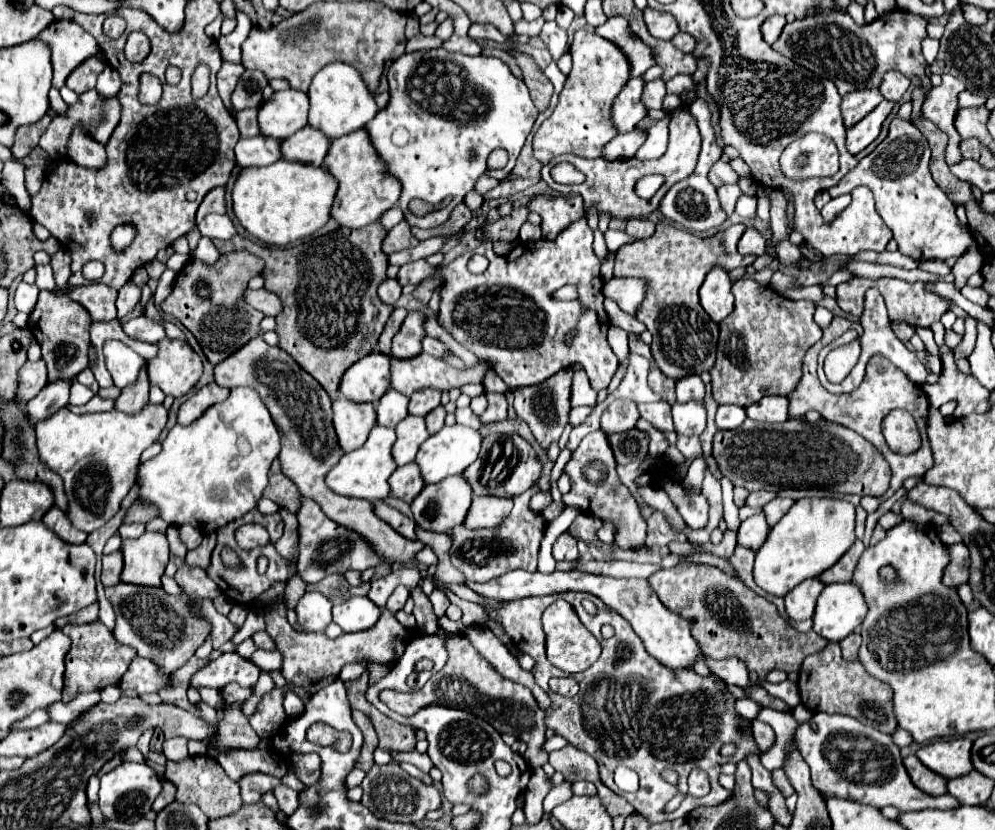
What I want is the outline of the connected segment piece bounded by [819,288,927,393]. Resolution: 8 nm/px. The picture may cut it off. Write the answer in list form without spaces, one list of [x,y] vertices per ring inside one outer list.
[[[870,288],[865,293],[863,315],[861,315],[861,321],[859,321],[859,323],[861,323],[861,327],[863,327],[863,335],[861,335],[861,357],[859,357],[857,365],[851,369],[851,373],[849,373],[849,375],[847,375],[839,385],[829,383],[829,379],[825,377],[825,373],[823,373],[823,359],[827,357],[827,353],[829,353],[831,349],[841,347],[843,343],[849,343],[849,341],[857,339],[857,331],[851,329],[851,331],[847,331],[847,333],[843,333],[837,341],[833,341],[833,347],[823,347],[823,349],[821,349],[821,353],[819,353],[819,381],[821,381],[821,385],[823,385],[825,389],[839,391],[839,393],[845,393],[845,391],[853,391],[853,389],[857,389],[859,383],[863,381],[865,365],[867,365],[867,361],[871,359],[871,355],[883,355],[883,357],[889,359],[897,369],[901,369],[901,371],[903,371],[903,373],[905,373],[913,383],[919,383],[919,385],[925,383],[927,369],[925,369],[923,361],[919,361],[917,355],[915,355],[913,351],[909,351],[909,349],[905,347],[905,343],[903,343],[903,341],[895,335],[895,331],[891,329],[891,321],[889,321],[889,317],[887,317],[887,308],[884,299],[876,288]]]

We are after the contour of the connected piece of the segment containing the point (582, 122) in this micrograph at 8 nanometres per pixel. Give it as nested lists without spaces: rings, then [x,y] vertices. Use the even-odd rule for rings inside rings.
[[[583,29],[575,32],[569,51],[573,57],[573,69],[559,95],[559,103],[533,137],[533,155],[543,165],[563,153],[573,153],[585,159],[601,157],[601,147],[617,135],[609,121],[609,107],[629,79],[629,63],[625,55],[594,31]]]

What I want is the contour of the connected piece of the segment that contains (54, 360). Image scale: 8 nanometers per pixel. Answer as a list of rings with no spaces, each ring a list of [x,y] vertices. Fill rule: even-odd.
[[[51,291],[39,293],[39,301],[29,317],[27,327],[31,329],[31,333],[43,349],[43,359],[49,369],[49,381],[73,379],[79,371],[83,371],[89,365],[89,325],[91,315],[87,315],[87,309],[79,307],[79,303],[75,303],[73,299],[65,295],[55,295]]]

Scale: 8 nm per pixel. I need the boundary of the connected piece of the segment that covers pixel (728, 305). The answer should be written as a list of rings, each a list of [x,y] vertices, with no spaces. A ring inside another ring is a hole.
[[[713,267],[699,289],[699,297],[701,297],[701,307],[709,313],[709,317],[715,323],[723,321],[733,311],[731,279],[727,271],[721,267]]]

